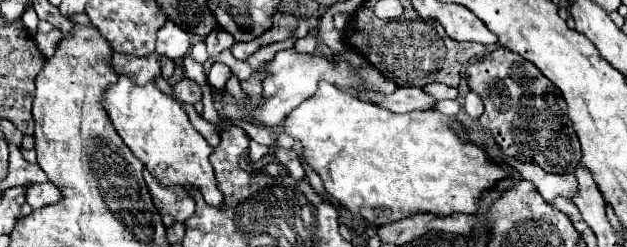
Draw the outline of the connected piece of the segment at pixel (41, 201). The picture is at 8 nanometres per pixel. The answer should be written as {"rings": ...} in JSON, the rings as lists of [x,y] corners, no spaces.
{"rings":[[[34,183],[28,187],[28,193],[26,193],[26,199],[28,199],[28,205],[32,209],[40,209],[40,207],[46,207],[46,205],[54,205],[62,199],[62,193],[56,185],[52,183]]]}

